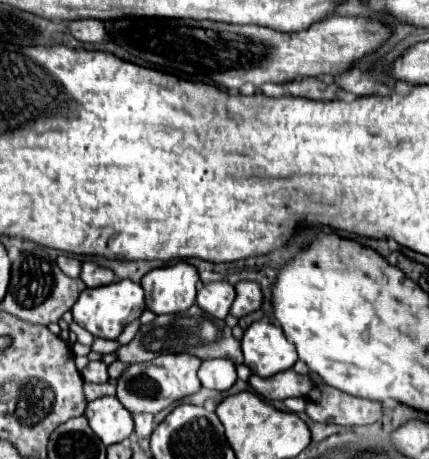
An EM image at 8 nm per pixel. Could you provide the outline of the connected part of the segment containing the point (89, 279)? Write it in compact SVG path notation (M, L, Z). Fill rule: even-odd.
M84 262L82 272L80 272L80 280L88 288L96 288L96 286L112 284L114 282L114 272L108 270L108 268L102 268L102 266L94 264L94 262Z

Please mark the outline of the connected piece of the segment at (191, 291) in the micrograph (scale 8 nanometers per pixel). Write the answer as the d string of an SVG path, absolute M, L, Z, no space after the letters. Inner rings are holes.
M186 262L162 266L140 282L146 292L146 308L154 314L174 314L188 310L196 302L198 272Z

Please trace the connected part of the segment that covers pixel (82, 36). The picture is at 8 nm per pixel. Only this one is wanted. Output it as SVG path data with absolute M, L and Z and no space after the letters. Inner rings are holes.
M72 20L66 22L70 34L76 40L82 42L100 42L106 38L106 30L104 30L104 22L102 20Z

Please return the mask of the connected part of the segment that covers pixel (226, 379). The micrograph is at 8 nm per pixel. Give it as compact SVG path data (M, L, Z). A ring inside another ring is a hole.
M224 358L204 360L200 370L198 370L198 378L200 378L204 388L224 392L236 382L234 362L232 360L224 360Z

